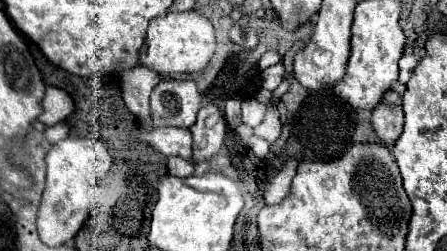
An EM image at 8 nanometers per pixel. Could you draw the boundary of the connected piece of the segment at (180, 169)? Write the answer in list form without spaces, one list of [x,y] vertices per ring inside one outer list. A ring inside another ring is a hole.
[[[168,157],[168,173],[176,177],[188,177],[194,173],[194,167],[180,157]]]

